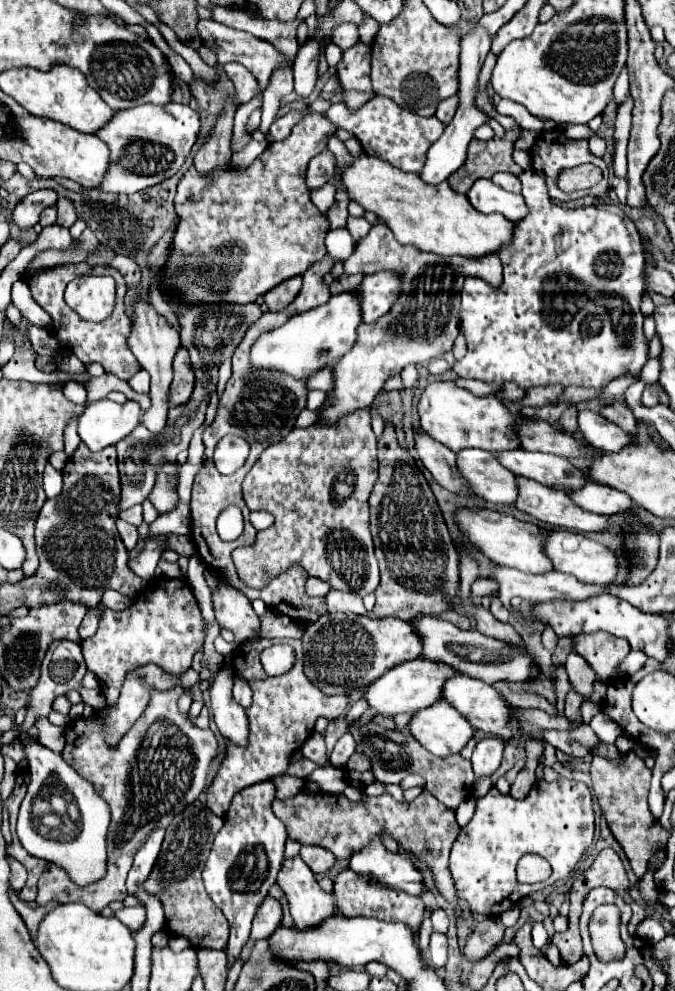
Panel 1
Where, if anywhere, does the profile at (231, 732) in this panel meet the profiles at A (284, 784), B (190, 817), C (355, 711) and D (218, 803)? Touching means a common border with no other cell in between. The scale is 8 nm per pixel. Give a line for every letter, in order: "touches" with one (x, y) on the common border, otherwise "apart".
A: apart
B: apart
C: apart
D: touches (249, 733)

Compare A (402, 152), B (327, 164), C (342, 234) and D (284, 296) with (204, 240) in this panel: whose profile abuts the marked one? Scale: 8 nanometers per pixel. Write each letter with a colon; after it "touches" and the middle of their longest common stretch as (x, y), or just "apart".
A: touches (329, 121)
B: touches (306, 170)
C: touches (324, 241)
D: touches (282, 281)

